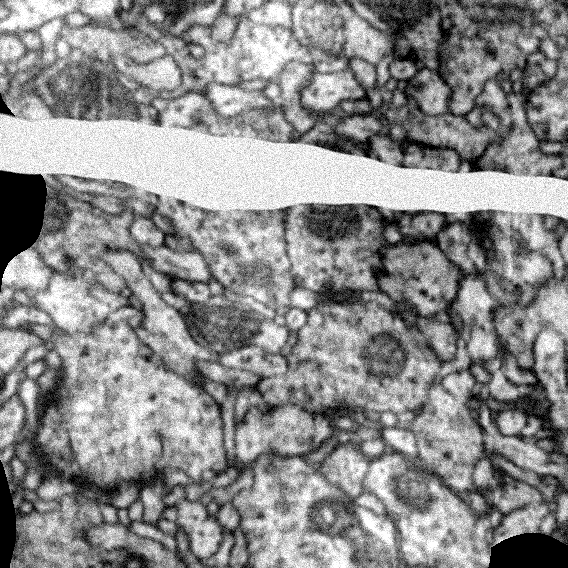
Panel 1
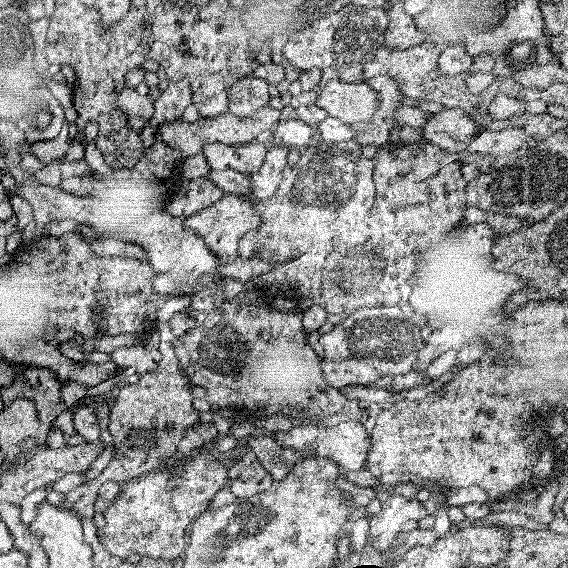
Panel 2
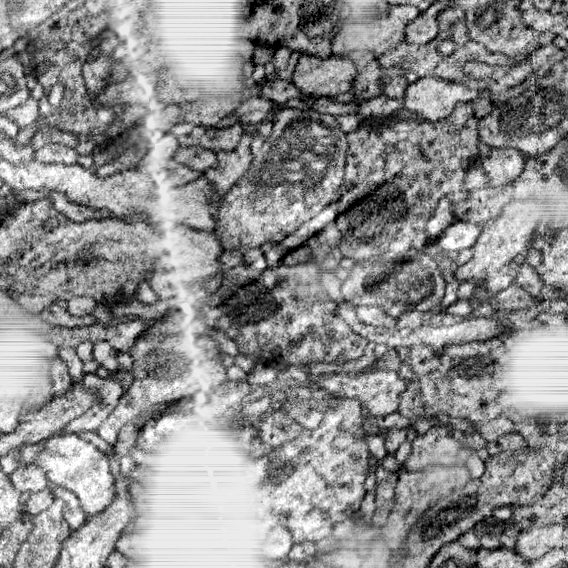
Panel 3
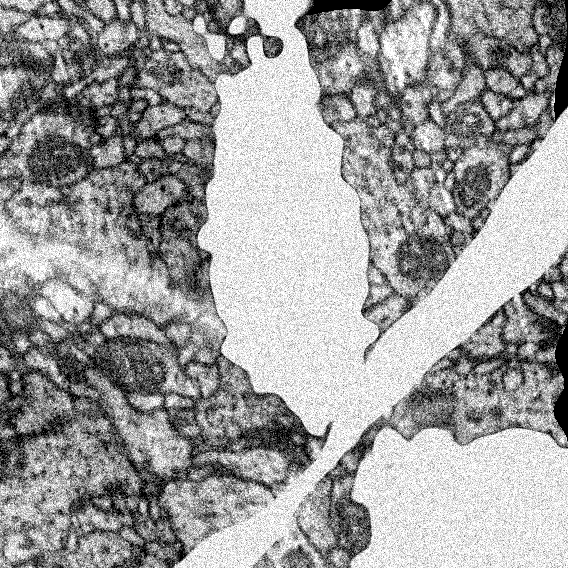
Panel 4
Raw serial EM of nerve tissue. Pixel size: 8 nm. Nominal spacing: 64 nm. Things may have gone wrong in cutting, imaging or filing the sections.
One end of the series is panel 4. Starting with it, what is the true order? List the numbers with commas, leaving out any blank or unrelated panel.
4, 1, 2, 3

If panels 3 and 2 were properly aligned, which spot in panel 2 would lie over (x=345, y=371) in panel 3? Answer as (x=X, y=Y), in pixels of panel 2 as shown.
(x=319, y=426)

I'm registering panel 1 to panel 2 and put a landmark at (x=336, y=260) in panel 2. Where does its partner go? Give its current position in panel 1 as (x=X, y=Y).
(x=279, y=264)

